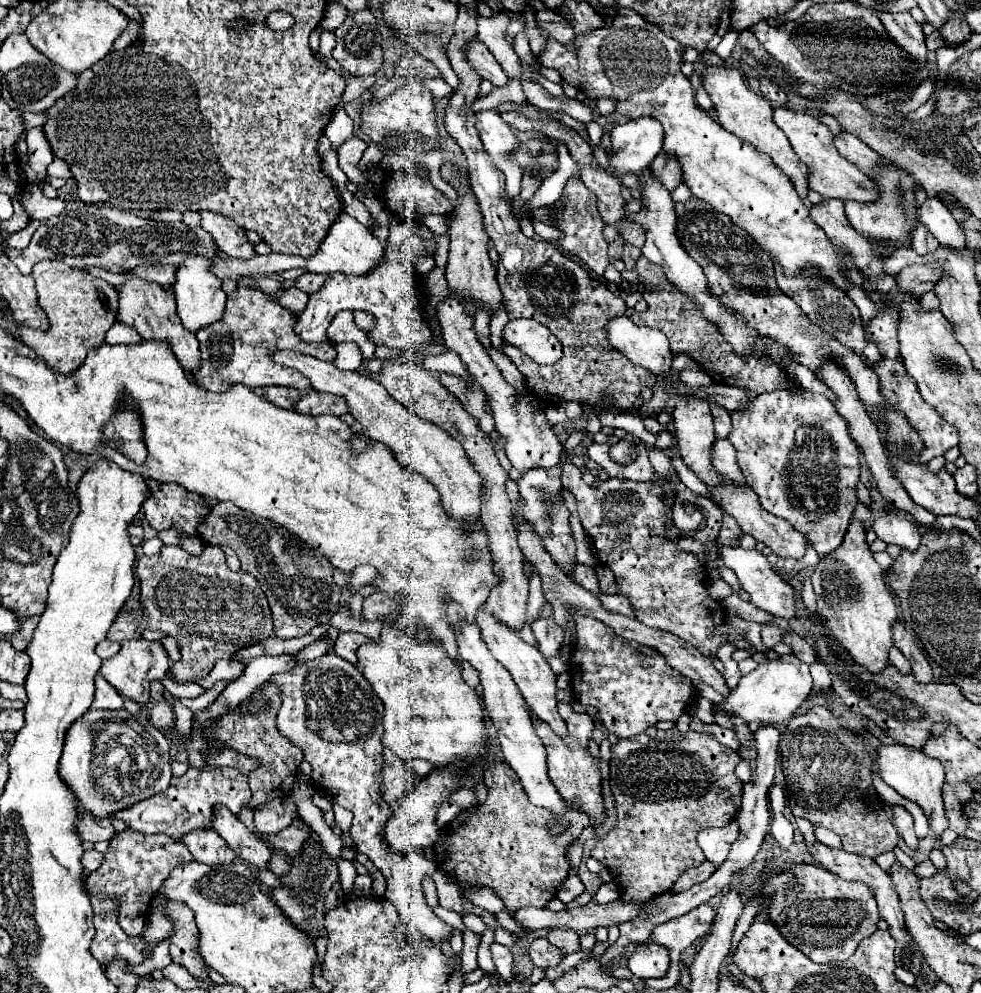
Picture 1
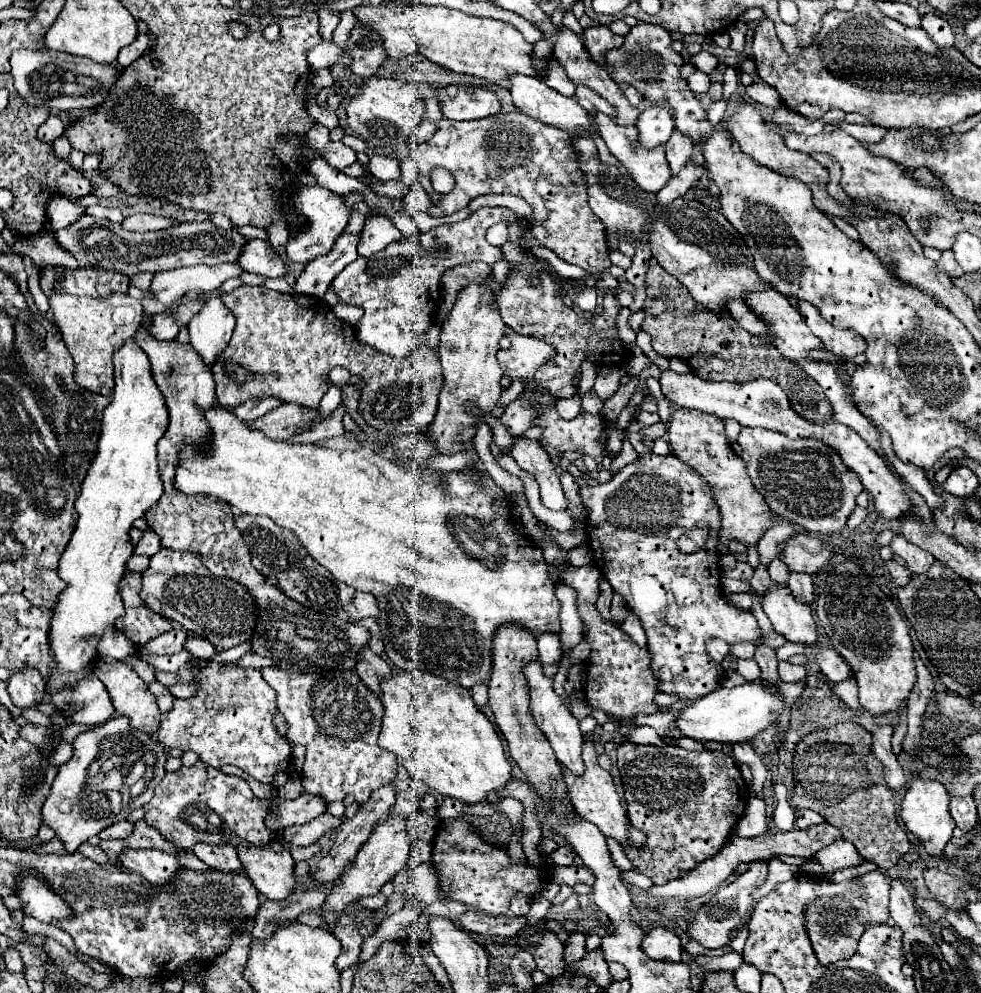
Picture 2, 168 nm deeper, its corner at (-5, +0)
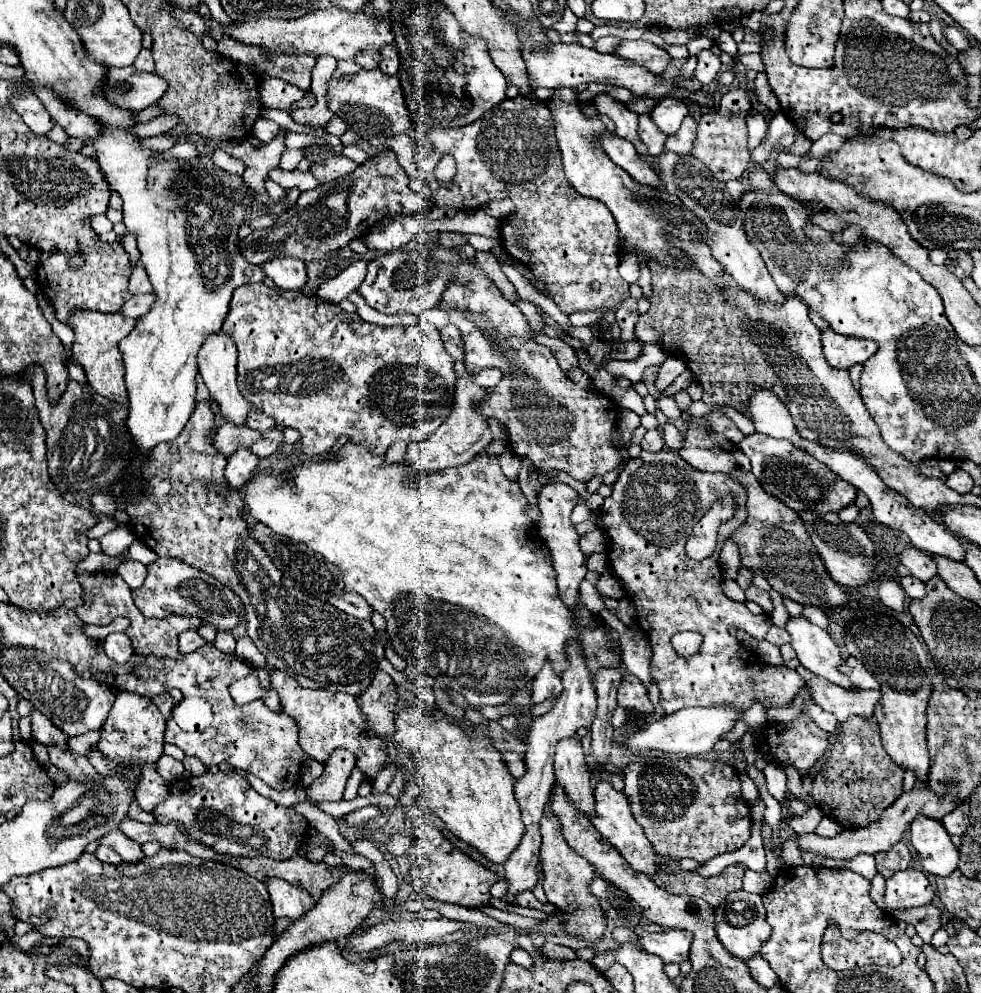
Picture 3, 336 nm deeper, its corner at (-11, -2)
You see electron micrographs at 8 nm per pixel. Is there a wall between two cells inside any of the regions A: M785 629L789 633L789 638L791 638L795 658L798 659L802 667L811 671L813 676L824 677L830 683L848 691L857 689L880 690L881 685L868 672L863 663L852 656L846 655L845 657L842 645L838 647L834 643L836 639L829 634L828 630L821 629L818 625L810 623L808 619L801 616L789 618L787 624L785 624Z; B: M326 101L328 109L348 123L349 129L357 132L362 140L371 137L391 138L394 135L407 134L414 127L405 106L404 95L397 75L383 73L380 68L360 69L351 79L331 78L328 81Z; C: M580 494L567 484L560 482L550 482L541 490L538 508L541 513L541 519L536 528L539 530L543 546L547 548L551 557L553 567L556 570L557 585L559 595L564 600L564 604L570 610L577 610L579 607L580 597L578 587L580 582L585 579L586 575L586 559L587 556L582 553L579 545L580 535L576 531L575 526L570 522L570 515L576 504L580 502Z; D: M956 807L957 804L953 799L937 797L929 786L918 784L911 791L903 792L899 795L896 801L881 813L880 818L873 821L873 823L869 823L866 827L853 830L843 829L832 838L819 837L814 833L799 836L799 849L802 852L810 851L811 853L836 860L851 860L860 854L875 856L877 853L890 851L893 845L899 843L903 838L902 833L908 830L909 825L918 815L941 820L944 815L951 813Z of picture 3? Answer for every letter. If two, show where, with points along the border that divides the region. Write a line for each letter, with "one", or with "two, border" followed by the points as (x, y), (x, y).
A: two, border (845, 657), (838, 669), (857, 688)
B: one
C: one
D: one

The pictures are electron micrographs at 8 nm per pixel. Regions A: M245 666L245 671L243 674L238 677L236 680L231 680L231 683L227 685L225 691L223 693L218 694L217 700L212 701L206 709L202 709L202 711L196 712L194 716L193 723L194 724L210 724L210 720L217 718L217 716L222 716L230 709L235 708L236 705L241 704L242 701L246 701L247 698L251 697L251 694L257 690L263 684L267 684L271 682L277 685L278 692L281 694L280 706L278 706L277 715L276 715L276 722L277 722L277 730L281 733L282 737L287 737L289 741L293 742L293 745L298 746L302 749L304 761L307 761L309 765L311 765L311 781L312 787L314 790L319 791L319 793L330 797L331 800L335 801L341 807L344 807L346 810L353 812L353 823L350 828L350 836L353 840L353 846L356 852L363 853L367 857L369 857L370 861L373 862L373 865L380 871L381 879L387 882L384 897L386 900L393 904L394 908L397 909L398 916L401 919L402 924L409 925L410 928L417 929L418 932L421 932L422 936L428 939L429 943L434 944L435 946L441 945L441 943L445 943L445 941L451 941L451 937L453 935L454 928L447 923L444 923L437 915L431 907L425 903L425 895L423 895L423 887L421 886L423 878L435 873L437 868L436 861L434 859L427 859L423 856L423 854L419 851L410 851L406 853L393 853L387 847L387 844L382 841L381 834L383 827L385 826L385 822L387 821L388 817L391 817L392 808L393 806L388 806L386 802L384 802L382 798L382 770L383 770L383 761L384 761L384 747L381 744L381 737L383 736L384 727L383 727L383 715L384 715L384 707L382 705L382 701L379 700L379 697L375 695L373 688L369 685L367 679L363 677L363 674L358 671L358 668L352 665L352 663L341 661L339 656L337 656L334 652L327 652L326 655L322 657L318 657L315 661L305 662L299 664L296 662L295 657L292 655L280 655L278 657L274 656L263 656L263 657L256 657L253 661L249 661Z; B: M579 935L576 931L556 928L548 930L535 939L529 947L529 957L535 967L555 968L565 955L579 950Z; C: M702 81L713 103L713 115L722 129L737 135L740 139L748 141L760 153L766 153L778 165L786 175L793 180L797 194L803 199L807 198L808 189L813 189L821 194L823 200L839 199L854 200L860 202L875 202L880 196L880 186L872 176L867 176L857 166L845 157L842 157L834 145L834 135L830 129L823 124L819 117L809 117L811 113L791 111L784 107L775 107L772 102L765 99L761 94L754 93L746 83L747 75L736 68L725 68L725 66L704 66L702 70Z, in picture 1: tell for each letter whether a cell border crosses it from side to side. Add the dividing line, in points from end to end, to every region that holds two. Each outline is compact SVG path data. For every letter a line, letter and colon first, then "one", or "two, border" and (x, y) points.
A: two, border (298, 664), (289, 670), (274, 674), (269, 681)
B: two, border (545, 934), (546, 938), (565, 954)
C: two, border (775, 107), (774, 123), (788, 139), (792, 150), (808, 166), (809, 188)

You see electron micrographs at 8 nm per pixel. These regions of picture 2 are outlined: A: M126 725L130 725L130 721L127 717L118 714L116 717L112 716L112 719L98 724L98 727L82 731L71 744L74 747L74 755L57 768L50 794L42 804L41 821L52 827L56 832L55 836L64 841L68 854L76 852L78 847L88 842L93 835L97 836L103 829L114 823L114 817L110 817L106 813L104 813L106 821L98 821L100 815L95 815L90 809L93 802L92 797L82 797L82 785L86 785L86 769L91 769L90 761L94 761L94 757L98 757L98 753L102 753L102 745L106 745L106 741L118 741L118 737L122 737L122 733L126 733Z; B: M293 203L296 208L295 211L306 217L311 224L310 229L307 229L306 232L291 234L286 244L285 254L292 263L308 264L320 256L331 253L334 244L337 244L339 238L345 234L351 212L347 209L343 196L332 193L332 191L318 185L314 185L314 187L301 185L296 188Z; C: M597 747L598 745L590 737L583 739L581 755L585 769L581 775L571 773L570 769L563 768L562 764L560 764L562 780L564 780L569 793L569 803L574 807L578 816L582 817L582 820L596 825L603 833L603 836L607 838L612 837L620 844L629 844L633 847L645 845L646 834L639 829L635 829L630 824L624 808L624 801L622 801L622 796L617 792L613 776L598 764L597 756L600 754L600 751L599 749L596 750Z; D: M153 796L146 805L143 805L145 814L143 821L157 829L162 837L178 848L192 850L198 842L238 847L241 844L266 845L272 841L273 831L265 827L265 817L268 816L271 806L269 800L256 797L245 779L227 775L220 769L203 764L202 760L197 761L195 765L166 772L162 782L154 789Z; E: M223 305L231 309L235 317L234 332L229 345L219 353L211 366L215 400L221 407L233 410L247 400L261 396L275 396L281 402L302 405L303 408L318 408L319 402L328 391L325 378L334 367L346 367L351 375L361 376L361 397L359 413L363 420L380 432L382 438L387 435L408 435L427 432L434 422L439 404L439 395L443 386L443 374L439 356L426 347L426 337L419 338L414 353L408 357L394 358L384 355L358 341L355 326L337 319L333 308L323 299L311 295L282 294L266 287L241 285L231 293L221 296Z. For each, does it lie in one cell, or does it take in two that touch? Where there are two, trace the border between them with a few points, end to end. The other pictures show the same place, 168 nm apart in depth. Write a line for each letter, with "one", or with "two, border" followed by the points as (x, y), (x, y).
A: one
B: one
C: one
D: one
E: one

